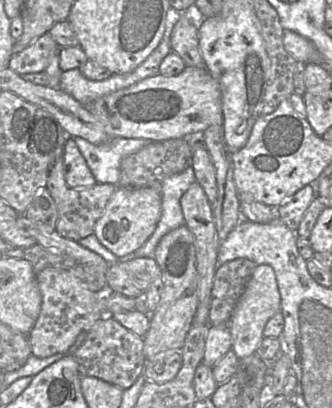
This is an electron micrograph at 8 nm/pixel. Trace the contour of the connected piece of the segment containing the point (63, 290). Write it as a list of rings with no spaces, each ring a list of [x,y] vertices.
[[[45,268],[36,273],[41,293],[41,310],[28,333],[31,355],[46,358],[58,353],[67,353],[78,335],[90,331],[102,318],[100,297],[89,286],[72,273],[55,268]]]

